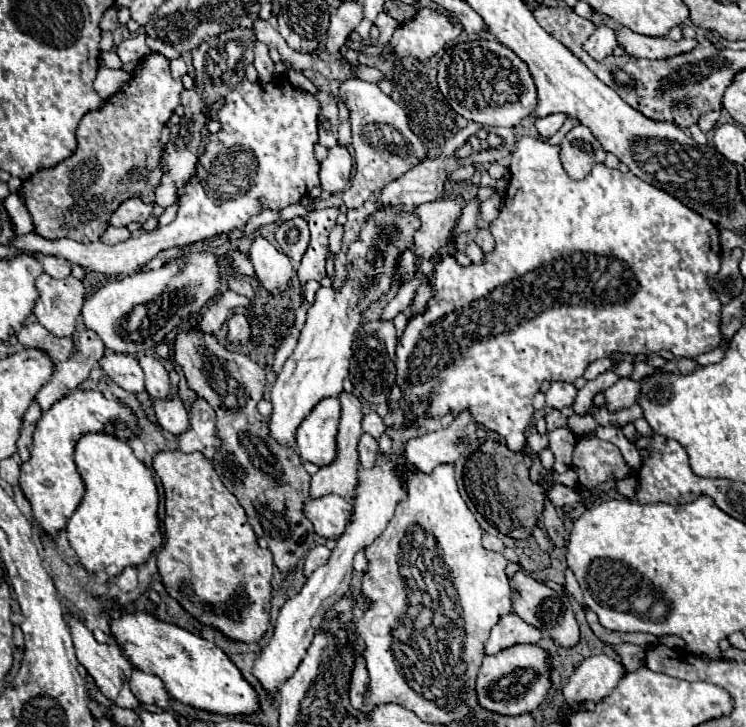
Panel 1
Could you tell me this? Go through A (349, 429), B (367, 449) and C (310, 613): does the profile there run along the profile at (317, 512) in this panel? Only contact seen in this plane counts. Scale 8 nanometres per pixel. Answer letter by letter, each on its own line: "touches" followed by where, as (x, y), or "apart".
A: touches (333, 493)
B: apart
C: touches (349, 520)

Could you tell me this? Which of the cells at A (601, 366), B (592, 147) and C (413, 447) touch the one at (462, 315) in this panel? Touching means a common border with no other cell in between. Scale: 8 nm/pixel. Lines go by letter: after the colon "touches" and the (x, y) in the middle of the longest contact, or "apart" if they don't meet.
A: touches (592, 362)
B: touches (567, 172)
C: touches (470, 415)

